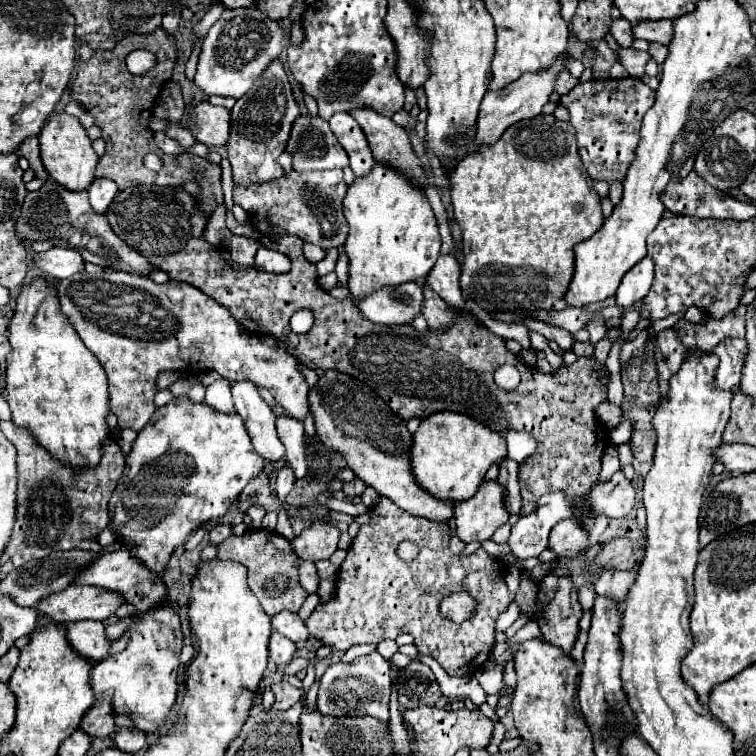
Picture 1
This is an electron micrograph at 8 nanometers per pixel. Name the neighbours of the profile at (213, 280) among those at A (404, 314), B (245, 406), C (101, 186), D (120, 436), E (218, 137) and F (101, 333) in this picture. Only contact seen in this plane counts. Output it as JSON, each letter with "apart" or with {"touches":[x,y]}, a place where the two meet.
{"A":{"touches":[377,322]},"B":"apart","C":{"touches":[111,202]},"D":"apart","E":"apart","F":{"touches":[234,317]}}

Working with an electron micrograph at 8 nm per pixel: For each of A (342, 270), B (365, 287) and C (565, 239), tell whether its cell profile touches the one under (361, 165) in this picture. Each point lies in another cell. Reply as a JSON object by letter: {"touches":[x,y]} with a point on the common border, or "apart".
{"A":"apart","B":{"touches":[368,173]},"C":"apart"}

